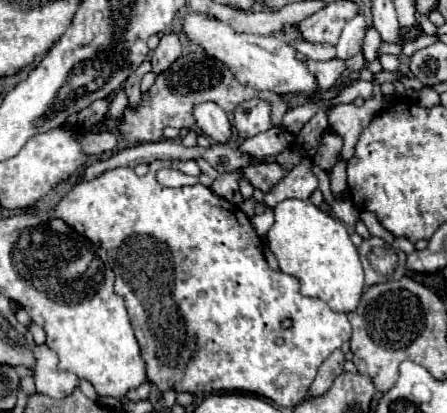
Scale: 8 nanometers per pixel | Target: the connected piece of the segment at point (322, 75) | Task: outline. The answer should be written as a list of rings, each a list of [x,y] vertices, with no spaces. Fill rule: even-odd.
[[[300,52],[296,54],[296,58],[302,60],[314,76],[318,76],[318,80],[320,80],[320,90],[322,90],[322,92],[326,92],[328,88],[332,88],[334,82],[346,72],[344,60],[338,60],[338,58],[336,58],[336,60],[328,60],[328,62],[314,62],[314,60],[306,58],[306,56],[300,54]],[[334,76],[336,76],[336,78],[334,78]]]

